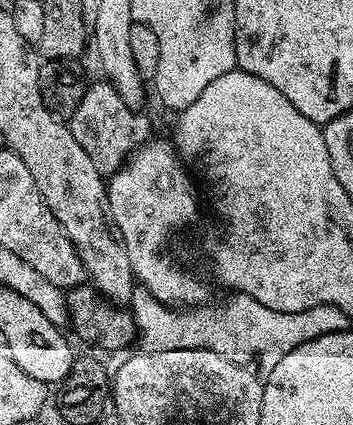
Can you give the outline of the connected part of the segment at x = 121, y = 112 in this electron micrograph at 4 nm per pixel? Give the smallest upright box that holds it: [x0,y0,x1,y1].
[68,79,153,175]

